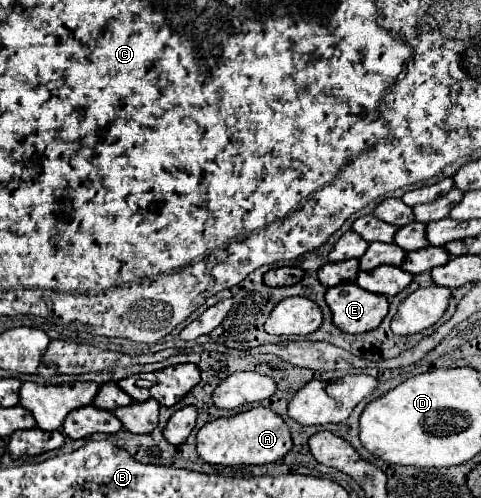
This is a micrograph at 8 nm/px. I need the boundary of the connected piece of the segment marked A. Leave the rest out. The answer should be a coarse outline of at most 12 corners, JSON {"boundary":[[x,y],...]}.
{"boundary":[[269,408],[207,422],[197,452],[209,464],[271,464],[291,450]]}

